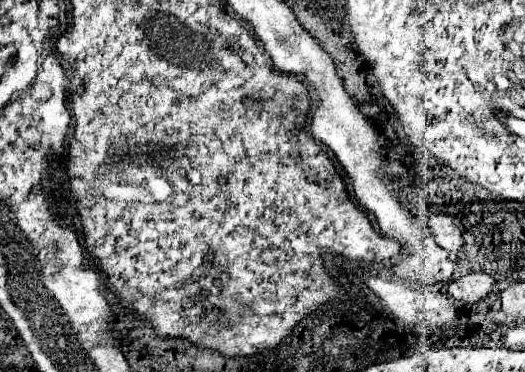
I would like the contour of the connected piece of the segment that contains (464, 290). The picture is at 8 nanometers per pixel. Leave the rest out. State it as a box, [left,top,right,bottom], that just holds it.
[448,273,496,303]

